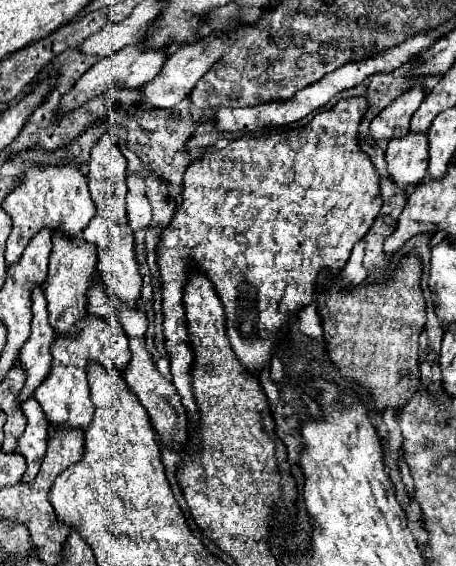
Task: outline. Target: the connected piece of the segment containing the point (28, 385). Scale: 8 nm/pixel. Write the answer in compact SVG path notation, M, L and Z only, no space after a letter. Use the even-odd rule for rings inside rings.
M40 287L32 293L32 311L34 311L32 335L30 335L24 351L20 351L20 365L26 371L26 383L24 383L22 391L18 393L18 405L22 405L26 399L32 397L36 387L48 377L48 373L52 369L50 347L54 343L54 333L48 323L46 299L44 299L44 293Z

